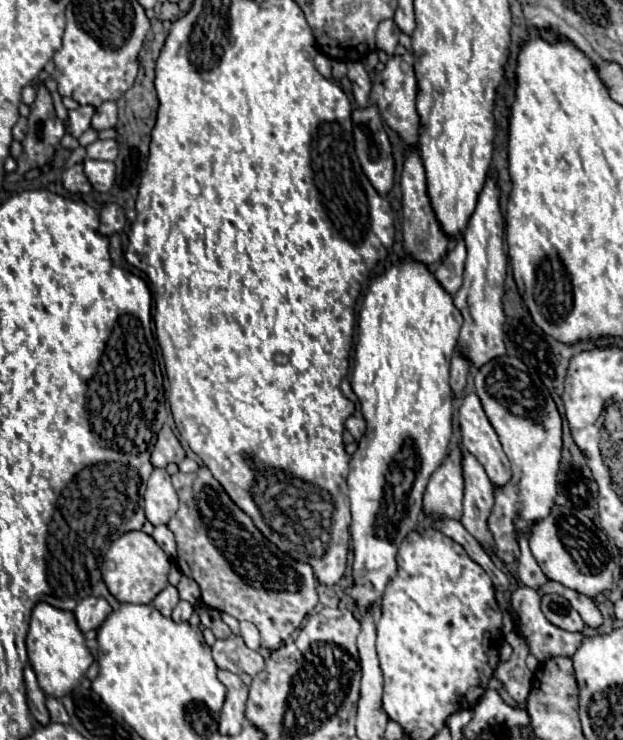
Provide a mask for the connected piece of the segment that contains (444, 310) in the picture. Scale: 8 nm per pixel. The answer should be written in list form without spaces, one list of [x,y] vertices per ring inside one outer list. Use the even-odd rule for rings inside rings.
[[[409,255],[401,257],[397,263],[391,263],[391,267],[387,267],[381,275],[377,275],[369,283],[369,289],[367,289],[367,295],[363,299],[363,307],[359,313],[359,341],[355,347],[355,365],[353,365],[353,379],[351,379],[351,387],[361,401],[361,413],[367,421],[367,433],[359,441],[359,449],[353,453],[351,469],[349,469],[349,477],[347,477],[351,515],[353,515],[349,531],[351,531],[351,539],[353,539],[353,553],[355,553],[355,563],[353,563],[355,587],[353,587],[351,595],[355,597],[359,609],[365,605],[381,601],[385,585],[395,575],[395,569],[397,569],[397,563],[395,563],[397,549],[399,549],[401,541],[417,527],[417,521],[421,515],[421,497],[423,497],[423,491],[427,487],[427,481],[429,481],[431,473],[443,463],[443,459],[447,455],[447,447],[449,447],[449,439],[451,439],[451,417],[453,417],[453,393],[451,393],[451,385],[449,385],[449,361],[451,361],[451,355],[457,347],[461,325],[463,325],[463,317],[461,317],[459,309],[453,305],[453,297],[449,293],[445,293],[445,289],[441,289],[441,283],[433,277],[433,273],[429,271],[429,267],[425,263],[413,261],[413,257],[409,257]]]

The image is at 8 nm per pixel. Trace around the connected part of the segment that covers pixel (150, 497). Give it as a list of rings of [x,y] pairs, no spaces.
[[[153,469],[143,499],[145,499],[145,515],[153,525],[163,525],[175,515],[179,505],[177,493],[165,469]]]

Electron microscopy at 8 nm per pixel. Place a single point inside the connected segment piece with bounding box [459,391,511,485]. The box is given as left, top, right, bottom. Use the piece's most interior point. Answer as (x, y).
(479, 438)

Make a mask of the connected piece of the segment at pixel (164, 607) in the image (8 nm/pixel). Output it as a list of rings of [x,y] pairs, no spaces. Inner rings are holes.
[[[167,585],[167,587],[151,601],[151,605],[153,605],[157,611],[161,611],[165,617],[171,617],[171,611],[173,611],[173,607],[177,605],[177,601],[179,601],[177,589],[175,589],[173,585]]]

